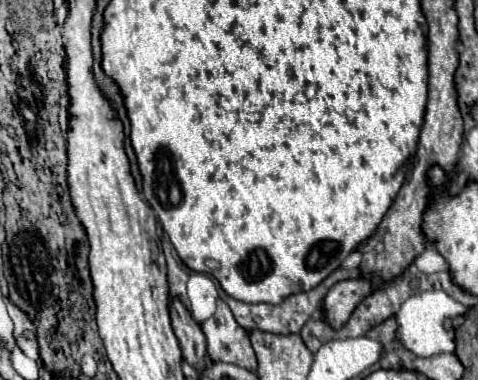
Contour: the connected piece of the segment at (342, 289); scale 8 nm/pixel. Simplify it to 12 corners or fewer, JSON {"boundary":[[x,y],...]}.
{"boundary":[[365,278],[337,282],[323,300],[325,318],[343,326],[373,286]]}

